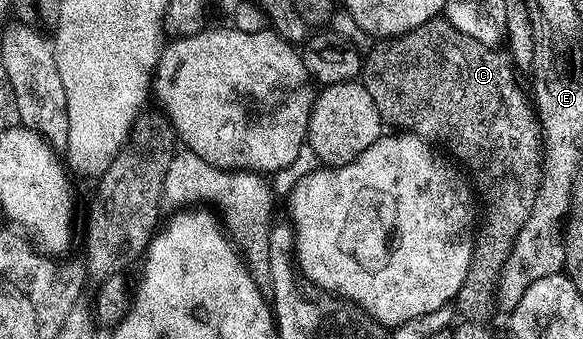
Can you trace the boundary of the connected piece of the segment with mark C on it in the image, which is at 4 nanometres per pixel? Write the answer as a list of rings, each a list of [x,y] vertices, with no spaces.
[[[443,16],[427,20],[427,24],[419,24],[419,28],[411,28],[411,32],[407,32],[406,34],[374,41],[364,55],[363,65],[361,67],[360,81],[364,82],[367,92],[371,92],[371,100],[375,100],[375,108],[379,108],[382,123],[389,125],[390,122],[390,124],[393,125],[390,127],[396,128],[401,132],[412,131],[412,133],[418,134],[419,137],[424,138],[425,141],[430,144],[442,142],[442,144],[450,150],[448,153],[467,171],[468,177],[471,179],[472,185],[479,195],[479,202],[483,207],[483,217],[480,219],[473,239],[473,263],[471,264],[471,268],[467,268],[467,280],[463,280],[463,288],[459,288],[455,299],[456,309],[460,311],[460,313],[462,310],[463,313],[461,314],[467,321],[488,323],[490,319],[492,319],[492,314],[495,314],[497,304],[497,275],[503,268],[507,256],[511,256],[511,248],[515,244],[515,236],[519,232],[519,228],[523,228],[523,224],[527,220],[529,209],[535,200],[537,182],[541,178],[539,126],[535,121],[534,109],[527,101],[526,95],[525,98],[521,95],[513,74],[515,75],[515,67],[513,63],[510,62],[509,55],[504,49],[494,48],[487,44],[479,44],[479,40],[475,40],[471,36],[459,32],[459,28],[455,28]]]

